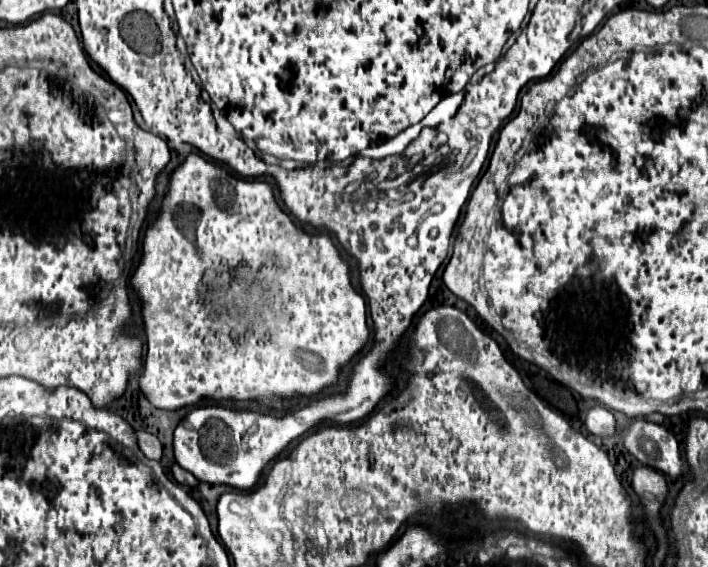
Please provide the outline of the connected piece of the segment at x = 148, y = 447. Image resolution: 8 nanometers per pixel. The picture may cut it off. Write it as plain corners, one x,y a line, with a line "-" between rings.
136,432
138,434
138,444
140,450
152,458
152,460
160,460
162,458
162,444
154,434
146,434
146,432

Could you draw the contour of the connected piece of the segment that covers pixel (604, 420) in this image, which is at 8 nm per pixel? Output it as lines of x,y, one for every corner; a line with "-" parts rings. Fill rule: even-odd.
594,406
586,412
586,428
594,436
614,436
616,420
610,410
606,410
602,406

